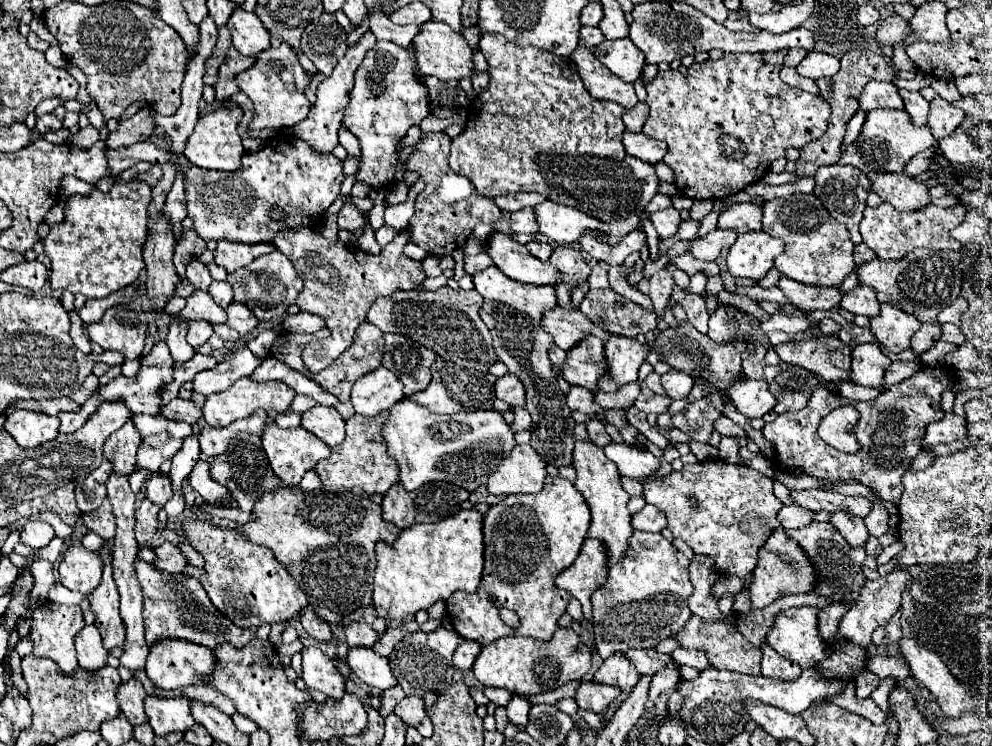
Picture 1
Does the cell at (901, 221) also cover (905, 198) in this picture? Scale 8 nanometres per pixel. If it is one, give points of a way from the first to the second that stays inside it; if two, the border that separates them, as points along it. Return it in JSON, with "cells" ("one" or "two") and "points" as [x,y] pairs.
{"cells":"two","points":[[884,202],[889,202],[900,212],[917,211],[921,207],[927,207],[928,204],[931,204]]}

